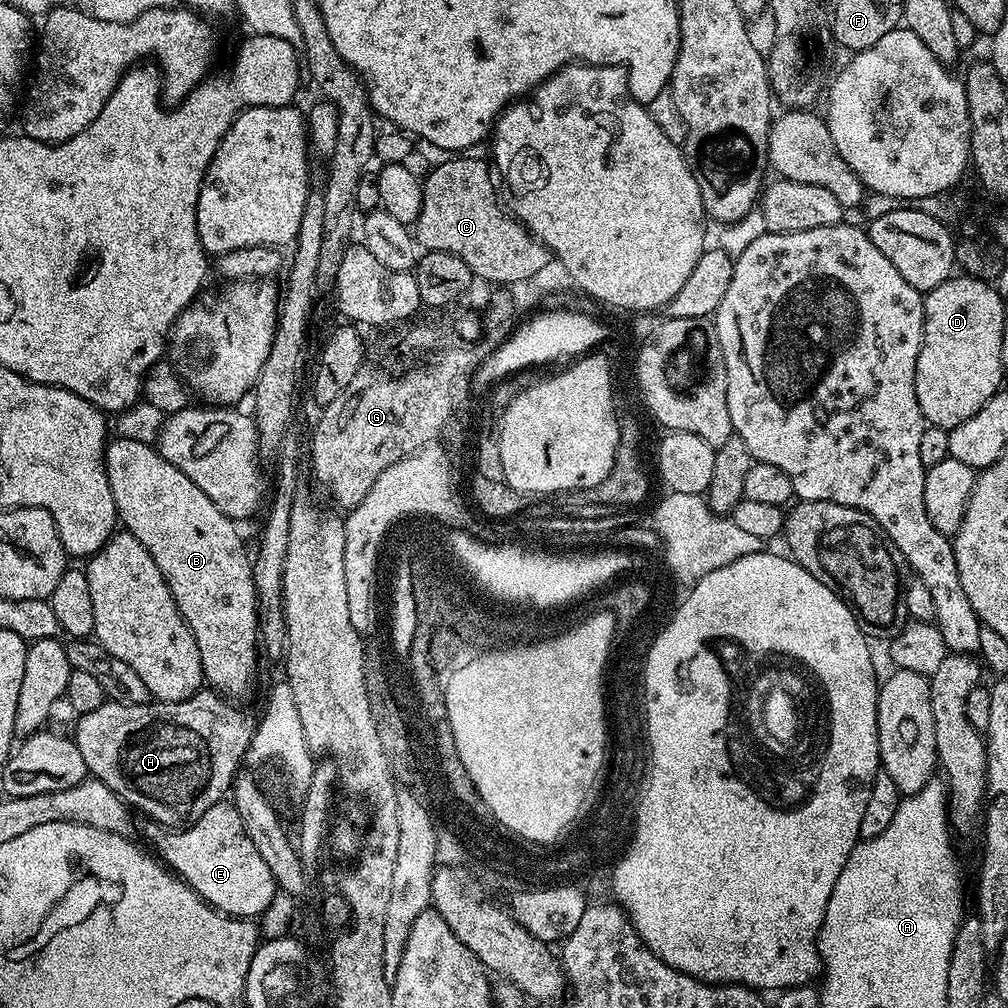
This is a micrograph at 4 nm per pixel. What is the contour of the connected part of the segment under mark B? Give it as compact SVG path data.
M130 438L109 439L104 450L104 465L110 482L110 494L114 494L114 506L119 523L134 538L138 538L138 542L142 546L146 546L150 558L154 558L154 566L158 566L158 570L162 570L162 578L166 582L166 586L170 586L170 594L174 598L186 626L194 634L194 642L198 642L198 658L202 658L202 670L207 687L219 692L225 698L240 698L236 696L246 695L256 680L256 648L258 652L262 644L262 637L260 635L260 613L256 607L256 587L252 577L253 557L244 549L244 540L240 537L239 530L236 529L239 528L237 521L222 514L222 510L218 510L218 506L214 506L214 502L206 494L202 494L202 490L198 490L198 486L194 486L194 482L190 482L190 478L186 478L186 474L182 474L182 470L178 470L178 466L170 466L170 462L166 462L166 458L162 458L152 444L134 442Z

